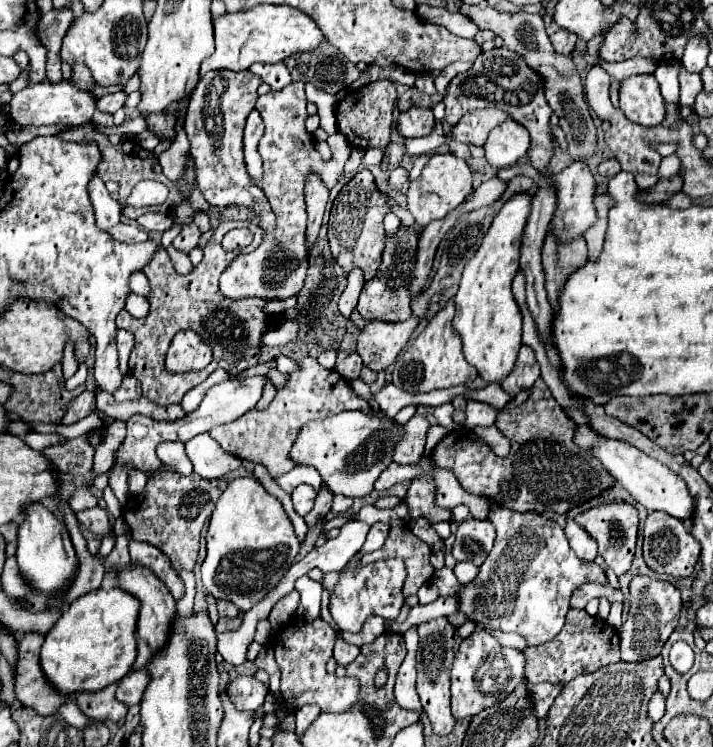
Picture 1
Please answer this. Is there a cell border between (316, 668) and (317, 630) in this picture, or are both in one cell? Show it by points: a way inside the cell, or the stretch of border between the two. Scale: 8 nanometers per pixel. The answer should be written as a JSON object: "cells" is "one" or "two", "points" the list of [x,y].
{"cells":"one","points":[[327,649]]}

